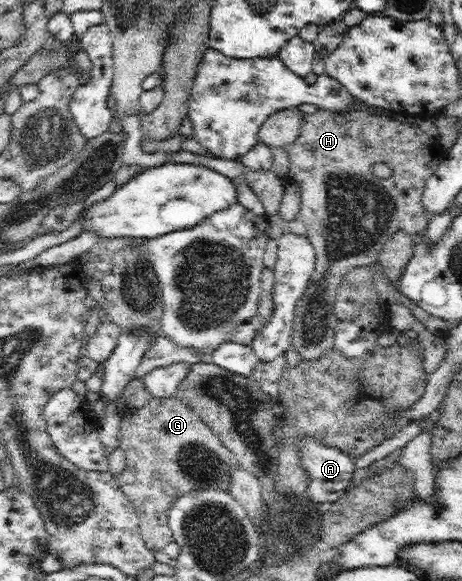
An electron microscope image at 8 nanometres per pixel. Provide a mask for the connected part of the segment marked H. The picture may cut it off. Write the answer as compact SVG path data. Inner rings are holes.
M316 110L312 114L304 114L302 117L302 127L300 127L300 135L295 141L287 147L288 158L290 158L290 175L294 178L294 182L300 186L300 211L297 213L297 219L304 224L307 229L307 239L314 246L315 250L315 271L312 278L308 281L308 285L303 292L302 298L298 301L295 308L295 316L293 321L293 340L291 343L291 349L297 351L300 354L300 358L303 360L311 361L320 358L328 350L335 347L335 333L336 326L339 319L334 310L334 303L336 303L336 295L340 291L342 285L341 281L352 269L359 266L370 266L376 264L379 261L380 253L384 245L395 235L398 231L406 232L408 236L414 237L418 233L425 232L425 229L429 225L429 219L431 218L426 211L423 204L423 189L425 188L427 179L431 175L435 175L435 171L440 163L445 161L446 149L440 142L434 137L428 136L419 125L403 125L396 119L391 117L380 117L380 115L372 115L370 113L355 113L354 111L342 111L334 112L328 110ZM375 163L386 163L392 169L392 174L389 178L380 178L374 176L372 173L372 167Z

